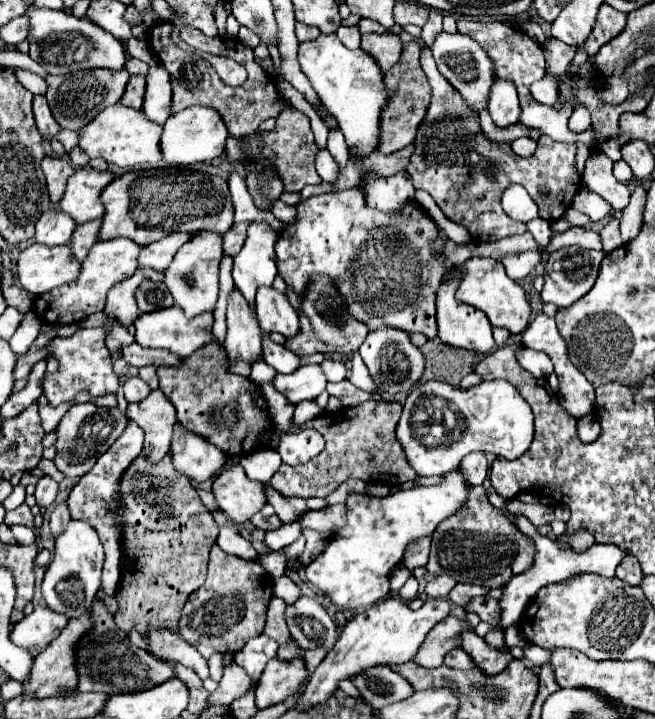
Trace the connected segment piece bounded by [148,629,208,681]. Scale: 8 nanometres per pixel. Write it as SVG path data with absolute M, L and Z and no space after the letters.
M148 629L148 635L150 635L148 647L150 647L154 657L164 659L164 661L182 663L186 667L194 667L194 671L198 673L198 677L202 681L208 679L208 663L180 635L172 633L172 631L166 631L166 629L160 629L160 631L158 629Z

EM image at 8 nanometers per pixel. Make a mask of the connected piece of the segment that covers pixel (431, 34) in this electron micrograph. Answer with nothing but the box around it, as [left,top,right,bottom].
[420,9,442,45]

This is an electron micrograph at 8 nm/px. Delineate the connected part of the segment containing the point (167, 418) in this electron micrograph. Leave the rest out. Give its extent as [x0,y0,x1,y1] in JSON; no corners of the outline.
[126,389,176,461]

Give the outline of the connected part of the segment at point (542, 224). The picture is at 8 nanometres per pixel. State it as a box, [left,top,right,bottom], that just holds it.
[528,217,552,247]

